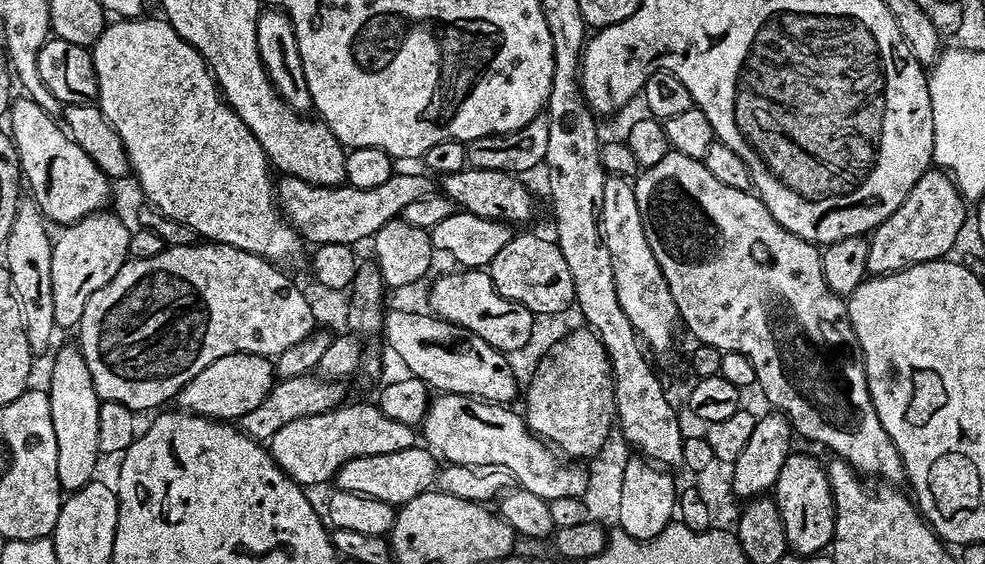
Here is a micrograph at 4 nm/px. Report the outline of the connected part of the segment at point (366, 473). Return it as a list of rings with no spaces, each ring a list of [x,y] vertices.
[[[401,447],[395,452],[381,452],[357,456],[354,460],[341,463],[340,471],[335,473],[335,487],[343,492],[358,492],[362,496],[378,498],[393,506],[403,506],[420,493],[433,487],[432,476],[428,473],[428,452],[424,448]]]

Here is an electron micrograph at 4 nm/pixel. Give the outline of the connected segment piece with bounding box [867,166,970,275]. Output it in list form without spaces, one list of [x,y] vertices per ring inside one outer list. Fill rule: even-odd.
[[[935,167],[918,178],[910,194],[898,210],[873,229],[869,237],[870,253],[867,259],[868,272],[871,275],[888,275],[908,268],[910,264],[921,264],[947,257],[956,244],[960,231],[964,228],[964,219],[969,219],[964,195],[952,181],[949,173]]]

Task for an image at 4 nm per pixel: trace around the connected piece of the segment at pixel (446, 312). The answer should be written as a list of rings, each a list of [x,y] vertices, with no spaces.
[[[463,269],[448,275],[437,275],[431,285],[427,303],[436,304],[435,311],[443,319],[485,340],[491,348],[520,348],[527,343],[531,334],[534,317],[532,311],[500,296],[492,287],[491,275],[483,269]]]

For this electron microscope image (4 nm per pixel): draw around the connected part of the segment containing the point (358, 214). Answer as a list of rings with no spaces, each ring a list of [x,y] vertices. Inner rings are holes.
[[[397,171],[382,186],[374,190],[358,190],[347,186],[327,188],[321,184],[311,184],[297,176],[281,175],[275,181],[276,203],[284,217],[300,234],[301,241],[321,244],[347,244],[356,246],[359,240],[371,241],[386,222],[397,219],[410,206],[422,198],[433,195],[433,177],[419,176],[416,172]]]

